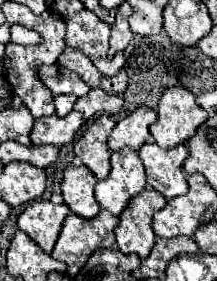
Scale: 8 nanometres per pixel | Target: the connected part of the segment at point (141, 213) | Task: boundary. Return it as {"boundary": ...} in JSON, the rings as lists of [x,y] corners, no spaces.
{"boundary":[[[146,188],[130,202],[130,206],[126,206],[126,210],[120,214],[120,224],[114,228],[120,252],[134,252],[140,258],[150,254],[152,246],[156,244],[156,234],[150,222],[154,212],[162,210],[166,202],[168,200],[160,192]]]}

